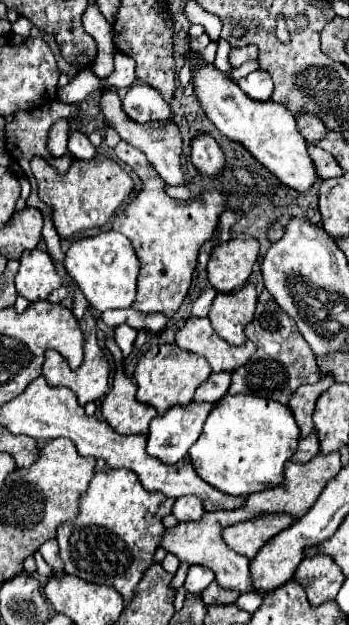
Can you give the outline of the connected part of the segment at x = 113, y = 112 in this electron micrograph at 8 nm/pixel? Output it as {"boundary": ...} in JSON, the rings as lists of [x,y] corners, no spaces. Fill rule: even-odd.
{"boundary":[[[106,92],[100,96],[100,110],[104,114],[104,120],[116,128],[116,132],[120,134],[122,140],[126,140],[128,144],[136,146],[138,150],[142,150],[146,154],[146,158],[152,162],[152,166],[156,168],[156,172],[162,176],[162,180],[168,186],[180,186],[186,184],[186,174],[182,172],[182,138],[180,138],[180,130],[176,126],[176,122],[146,122],[146,124],[138,124],[132,122],[126,112],[122,110],[122,102],[118,98],[116,92]]]}

